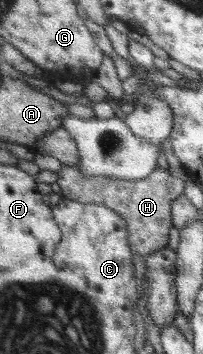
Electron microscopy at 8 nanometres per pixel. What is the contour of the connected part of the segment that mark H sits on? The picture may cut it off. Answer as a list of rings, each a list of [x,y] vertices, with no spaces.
[[[63,164],[58,171],[59,187],[62,197],[79,201],[83,204],[101,204],[109,209],[117,210],[126,221],[127,231],[131,232],[131,249],[136,254],[149,256],[167,246],[171,223],[171,203],[184,193],[184,181],[171,177],[163,168],[155,168],[147,177],[138,180],[126,180],[105,175],[87,177],[77,165]]]

